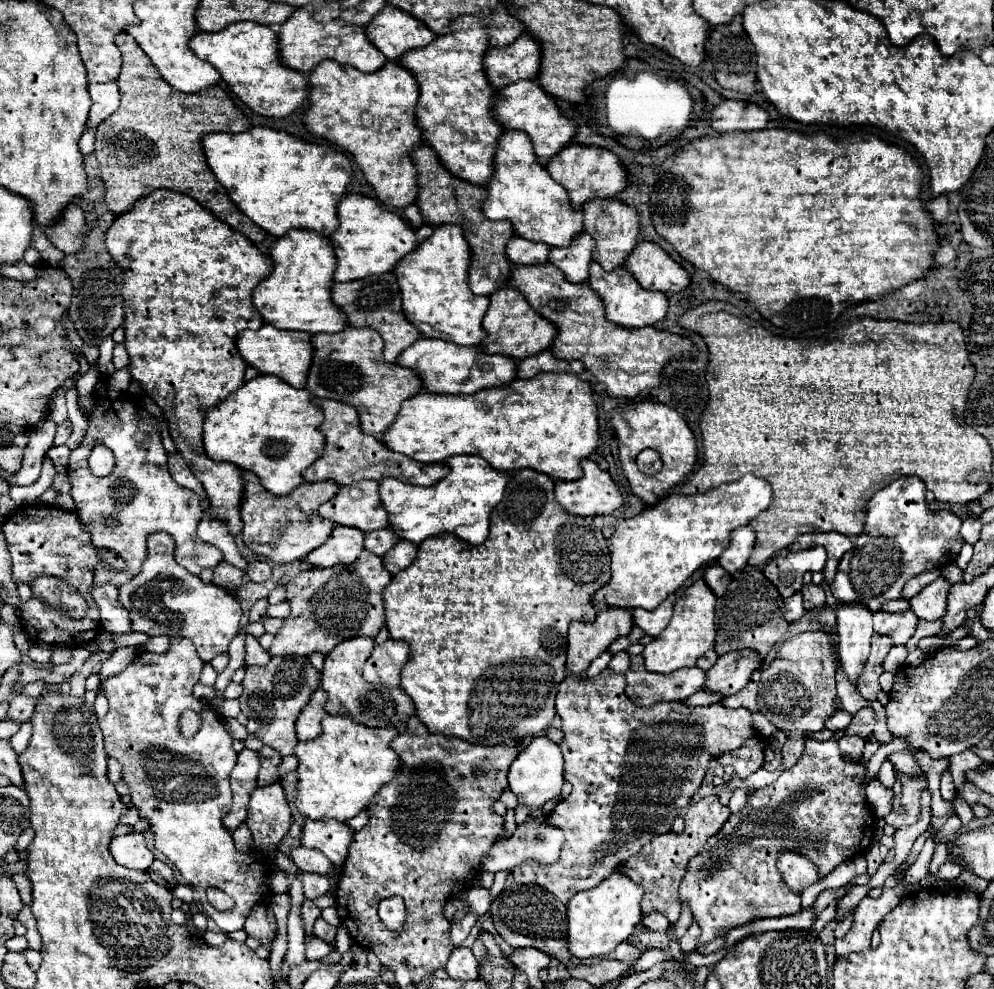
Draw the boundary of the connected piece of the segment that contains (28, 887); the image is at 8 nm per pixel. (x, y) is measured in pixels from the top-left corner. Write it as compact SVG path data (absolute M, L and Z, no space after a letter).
M24 873L13 875L13 880L24 905L30 905L32 902L32 882Z

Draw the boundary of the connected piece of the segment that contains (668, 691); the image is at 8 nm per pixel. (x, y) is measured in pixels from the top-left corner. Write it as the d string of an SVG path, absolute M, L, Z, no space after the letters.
M680 668L670 674L656 672L626 672L626 694L636 706L652 706L660 700L686 700L690 694L698 692L706 684L706 670Z

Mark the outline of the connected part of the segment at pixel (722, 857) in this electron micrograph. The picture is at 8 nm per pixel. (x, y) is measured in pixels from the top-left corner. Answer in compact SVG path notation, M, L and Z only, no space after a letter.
M808 736L804 754L792 768L784 770L774 784L756 788L748 794L746 806L726 820L720 834L712 836L702 852L690 858L686 866L686 874L680 882L680 902L692 910L694 922L700 926L698 948L712 942L716 936L730 932L736 926L750 924L758 918L788 916L800 910L800 896L790 892L790 888L784 884L776 868L776 854L780 852L780 848L798 848L798 852L804 852L820 868L820 876L826 876L844 860L864 854L868 850L874 838L876 816L866 804L864 788L858 786L860 782L862 776L856 776L856 772L846 772L846 762L842 760L836 762L836 766L832 768L832 780L830 780L828 740L822 742Z

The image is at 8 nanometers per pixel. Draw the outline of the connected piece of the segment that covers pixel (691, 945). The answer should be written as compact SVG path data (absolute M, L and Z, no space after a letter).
M692 924L688 928L688 932L680 938L680 948L682 948L682 952L696 950L696 924Z

